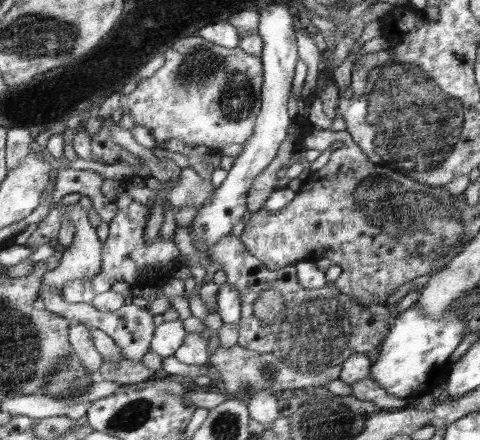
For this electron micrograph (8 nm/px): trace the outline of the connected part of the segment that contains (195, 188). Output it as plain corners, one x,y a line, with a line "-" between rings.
188,166
181,169
178,181
172,183
172,191
166,193
165,198
174,209
194,207
196,213
200,213
216,189
210,179
203,179
195,169

